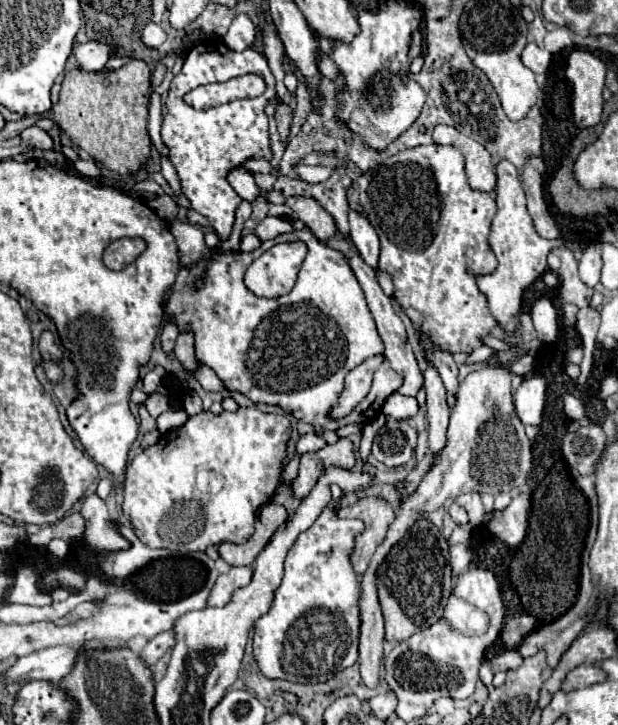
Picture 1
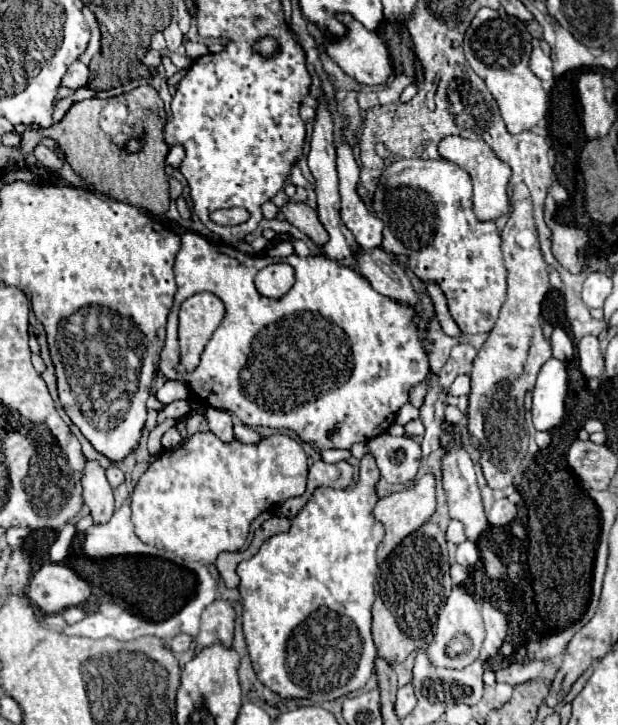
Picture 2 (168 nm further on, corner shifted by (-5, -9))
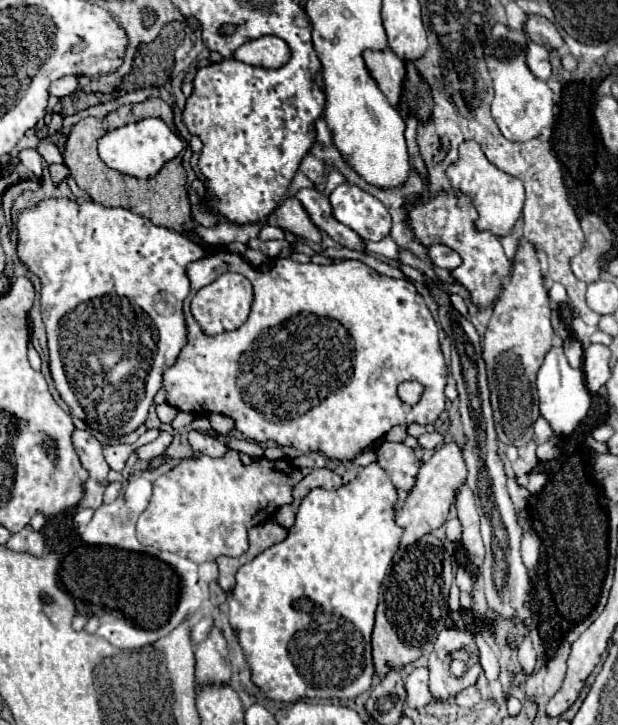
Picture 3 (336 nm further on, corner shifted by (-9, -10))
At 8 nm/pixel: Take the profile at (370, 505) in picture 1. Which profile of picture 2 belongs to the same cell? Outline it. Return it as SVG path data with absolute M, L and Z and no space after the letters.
M425 474L417 484L405 488L403 492L395 492L395 494L389 494L385 498L379 498L377 506L373 508L373 516L375 516L375 520L379 520L385 526L385 538L379 544L377 562L379 562L379 558L385 560L387 554L391 554L391 550L405 536L409 536L411 532L415 532L433 512L435 512L435 478L431 474Z

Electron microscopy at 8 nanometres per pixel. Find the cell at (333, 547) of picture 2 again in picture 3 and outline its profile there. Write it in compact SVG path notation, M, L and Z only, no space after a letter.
M369 465L359 475L341 485L335 491L327 489L313 489L303 503L297 509L297 521L289 529L289 535L285 541L271 545L263 553L259 553L253 561L245 563L237 571L237 585L231 591L229 597L229 623L233 629L237 629L237 639L243 649L243 655L247 659L247 665L251 669L251 681L273 701L281 703L295 703L303 697L307 699L353 699L367 691L373 681L373 659L371 659L371 631L373 631L373 621L375 621L375 609L377 609L377 599L379 599L379 587L387 575L387 567L391 565L391 559L395 551L399 549L399 539L403 535L403 529L395 523L395 503L397 503L397 491L389 479L389 475L379 467L379 465Z

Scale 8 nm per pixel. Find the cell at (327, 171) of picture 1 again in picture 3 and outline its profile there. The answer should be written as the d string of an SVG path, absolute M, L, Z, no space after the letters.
M343 183L339 185L331 197L333 217L353 229L361 239L381 241L391 231L391 215L383 207L383 203L357 185Z

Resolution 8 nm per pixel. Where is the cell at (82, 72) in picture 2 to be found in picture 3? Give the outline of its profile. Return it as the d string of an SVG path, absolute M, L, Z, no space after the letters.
M61 77L55 83L51 83L49 95L61 99L65 95L71 95L75 89L77 89L77 77Z

